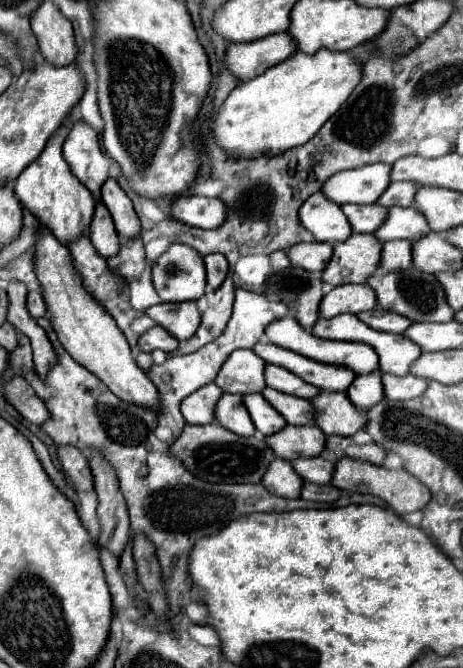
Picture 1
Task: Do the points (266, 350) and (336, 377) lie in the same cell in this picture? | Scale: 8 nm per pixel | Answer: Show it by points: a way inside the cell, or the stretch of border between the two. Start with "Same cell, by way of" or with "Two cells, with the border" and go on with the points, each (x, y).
Same cell, by way of (316, 368)

